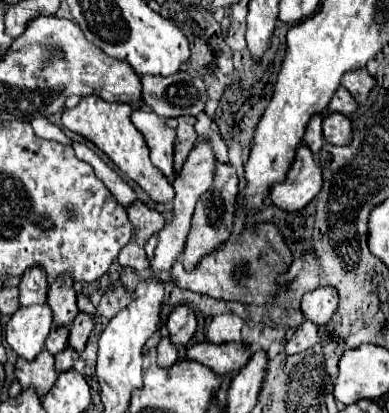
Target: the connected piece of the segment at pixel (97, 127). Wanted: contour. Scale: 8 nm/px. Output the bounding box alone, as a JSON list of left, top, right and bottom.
[62,95,174,203]

